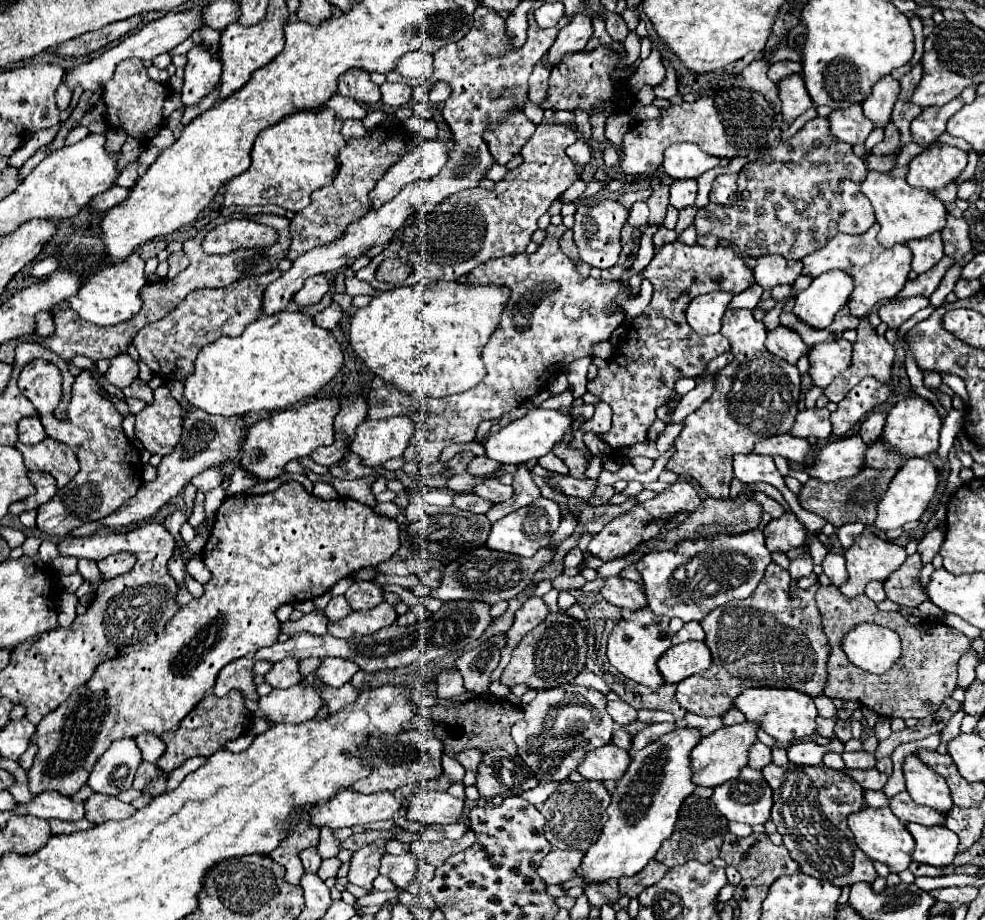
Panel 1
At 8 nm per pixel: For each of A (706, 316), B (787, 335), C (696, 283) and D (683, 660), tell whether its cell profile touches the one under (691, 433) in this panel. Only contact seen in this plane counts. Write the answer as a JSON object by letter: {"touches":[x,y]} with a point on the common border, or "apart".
{"A":{"touches":[721,321]},"B":{"touches":[773,353]},"C":{"touches":[726,339]},"D":"apart"}

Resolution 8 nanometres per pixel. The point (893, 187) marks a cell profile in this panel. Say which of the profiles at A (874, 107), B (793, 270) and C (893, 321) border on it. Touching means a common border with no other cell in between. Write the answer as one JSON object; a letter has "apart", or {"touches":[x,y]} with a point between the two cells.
{"A":"apart","B":"apart","C":"apart"}

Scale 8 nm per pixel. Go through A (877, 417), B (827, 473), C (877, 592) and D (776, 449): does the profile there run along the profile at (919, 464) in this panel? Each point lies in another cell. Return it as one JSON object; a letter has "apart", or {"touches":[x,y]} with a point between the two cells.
{"A":"apart","B":"apart","C":"apart","D":"apart"}

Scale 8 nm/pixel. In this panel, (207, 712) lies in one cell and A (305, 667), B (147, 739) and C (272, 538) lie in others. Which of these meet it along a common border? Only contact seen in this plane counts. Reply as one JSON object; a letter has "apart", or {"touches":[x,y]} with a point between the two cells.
{"A":"apart","B":{"touches":[164,748]},"C":{"touches":[185,715]}}

